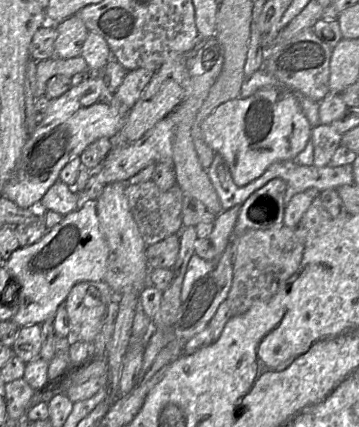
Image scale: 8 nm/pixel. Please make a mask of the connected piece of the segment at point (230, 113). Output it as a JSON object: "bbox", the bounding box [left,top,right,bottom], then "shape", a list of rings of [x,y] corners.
{"bbox":[200,88,312,187],"shape":[[[263,88],[247,98],[222,103],[202,121],[200,129],[203,140],[226,161],[234,183],[242,187],[271,164],[293,160],[310,140],[312,126],[293,91]]]}

